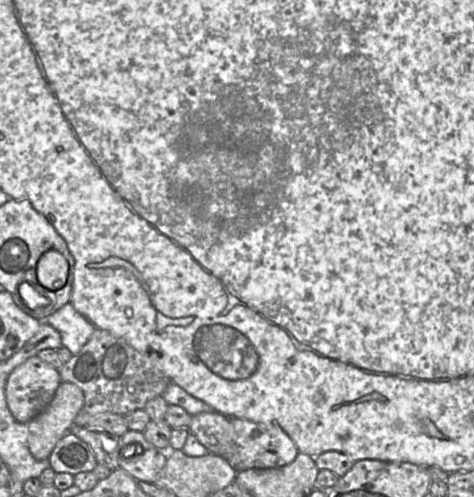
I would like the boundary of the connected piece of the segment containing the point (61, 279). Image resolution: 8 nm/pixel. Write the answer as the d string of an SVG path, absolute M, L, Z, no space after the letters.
M50 249L43 253L36 267L38 282L48 290L63 288L68 278L68 261L57 250Z

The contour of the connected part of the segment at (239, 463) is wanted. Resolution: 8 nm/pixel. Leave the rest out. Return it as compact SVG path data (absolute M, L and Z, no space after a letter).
M239 418L230 420L235 431L235 441L233 454L227 461L237 472L251 468L279 468L293 462L299 454L295 442L276 423L256 423Z

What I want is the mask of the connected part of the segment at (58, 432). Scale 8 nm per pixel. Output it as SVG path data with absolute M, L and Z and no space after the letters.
M59 385L48 407L27 423L28 447L35 459L49 458L58 441L71 431L83 405L84 393L77 385Z

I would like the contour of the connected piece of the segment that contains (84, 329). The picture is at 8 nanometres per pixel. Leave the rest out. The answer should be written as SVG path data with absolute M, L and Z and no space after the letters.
M70 302L39 321L49 324L60 333L62 345L68 348L73 356L80 352L96 329Z

